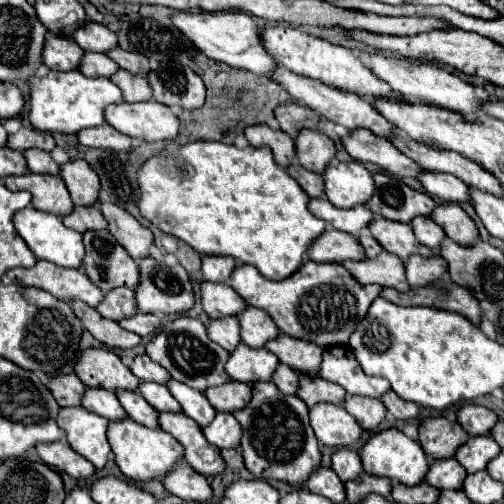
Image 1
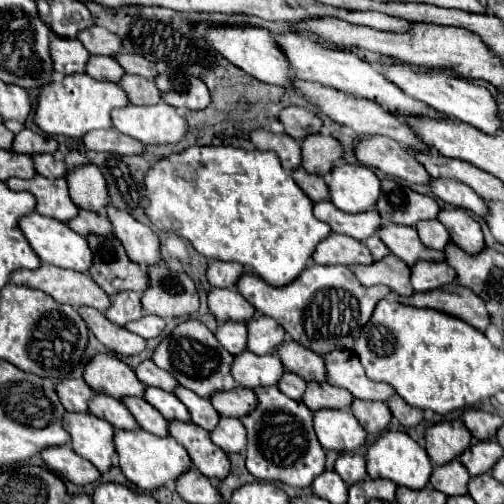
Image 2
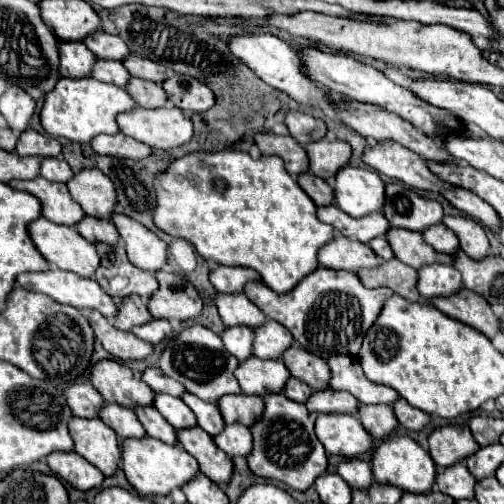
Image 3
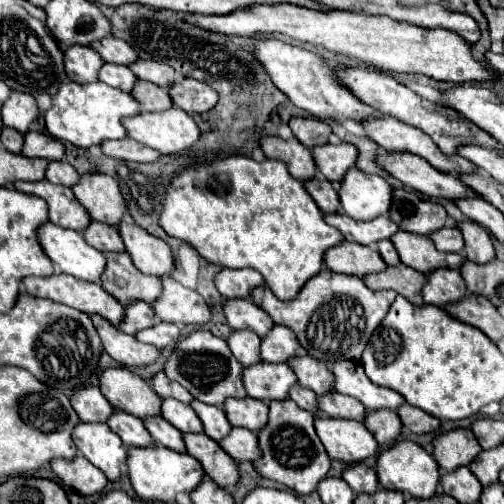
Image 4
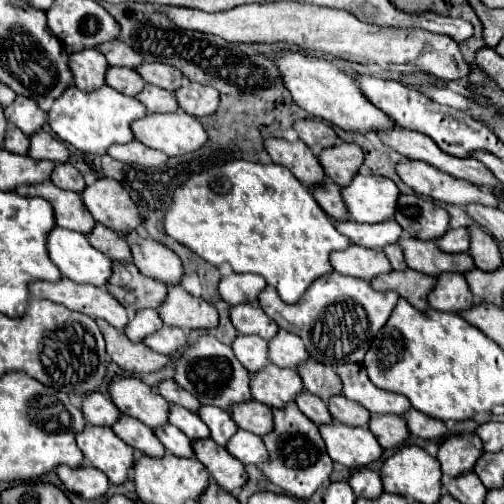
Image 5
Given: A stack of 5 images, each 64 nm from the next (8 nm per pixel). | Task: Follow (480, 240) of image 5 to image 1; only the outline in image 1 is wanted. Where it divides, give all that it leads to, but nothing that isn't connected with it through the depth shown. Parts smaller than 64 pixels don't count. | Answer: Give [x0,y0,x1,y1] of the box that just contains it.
[430,204,478,246]

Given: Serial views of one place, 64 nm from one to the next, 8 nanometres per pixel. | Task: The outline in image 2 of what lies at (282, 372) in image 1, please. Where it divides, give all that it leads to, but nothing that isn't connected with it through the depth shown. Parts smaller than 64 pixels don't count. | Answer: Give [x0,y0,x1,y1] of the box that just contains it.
[278,370,306,400]

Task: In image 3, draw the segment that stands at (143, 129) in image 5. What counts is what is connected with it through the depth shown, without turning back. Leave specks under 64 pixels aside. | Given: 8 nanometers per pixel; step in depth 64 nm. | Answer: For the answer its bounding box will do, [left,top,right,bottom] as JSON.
[116,106,192,150]

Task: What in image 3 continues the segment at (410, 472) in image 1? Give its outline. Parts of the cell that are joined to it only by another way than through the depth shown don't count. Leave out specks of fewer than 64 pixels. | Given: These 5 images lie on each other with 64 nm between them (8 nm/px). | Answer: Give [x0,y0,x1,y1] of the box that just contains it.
[370,434,436,494]

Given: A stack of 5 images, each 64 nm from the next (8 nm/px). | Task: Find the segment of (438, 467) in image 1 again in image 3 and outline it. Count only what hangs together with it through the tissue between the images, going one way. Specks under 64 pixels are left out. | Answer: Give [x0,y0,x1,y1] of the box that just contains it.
[436,462,476,500]

